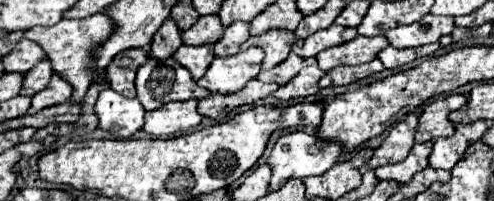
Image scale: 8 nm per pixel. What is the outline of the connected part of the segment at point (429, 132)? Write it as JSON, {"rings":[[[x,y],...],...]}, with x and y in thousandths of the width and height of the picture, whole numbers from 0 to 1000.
{"rings":[[[913,463],[905,483],[881,493],[877,512],[860,522],[852,582],[848,582],[848,622],[840,652],[840,701],[856,711],[856,701],[872,701],[885,682],[913,682],[921,632],[909,602],[909,562],[921,542],[933,542],[941,522],[941,483]]]}

